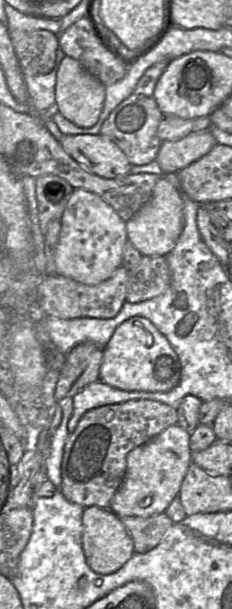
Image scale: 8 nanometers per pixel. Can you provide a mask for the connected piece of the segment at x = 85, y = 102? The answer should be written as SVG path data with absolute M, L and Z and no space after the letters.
M65 56L56 77L57 111L76 126L90 128L103 109L105 87L77 60Z

